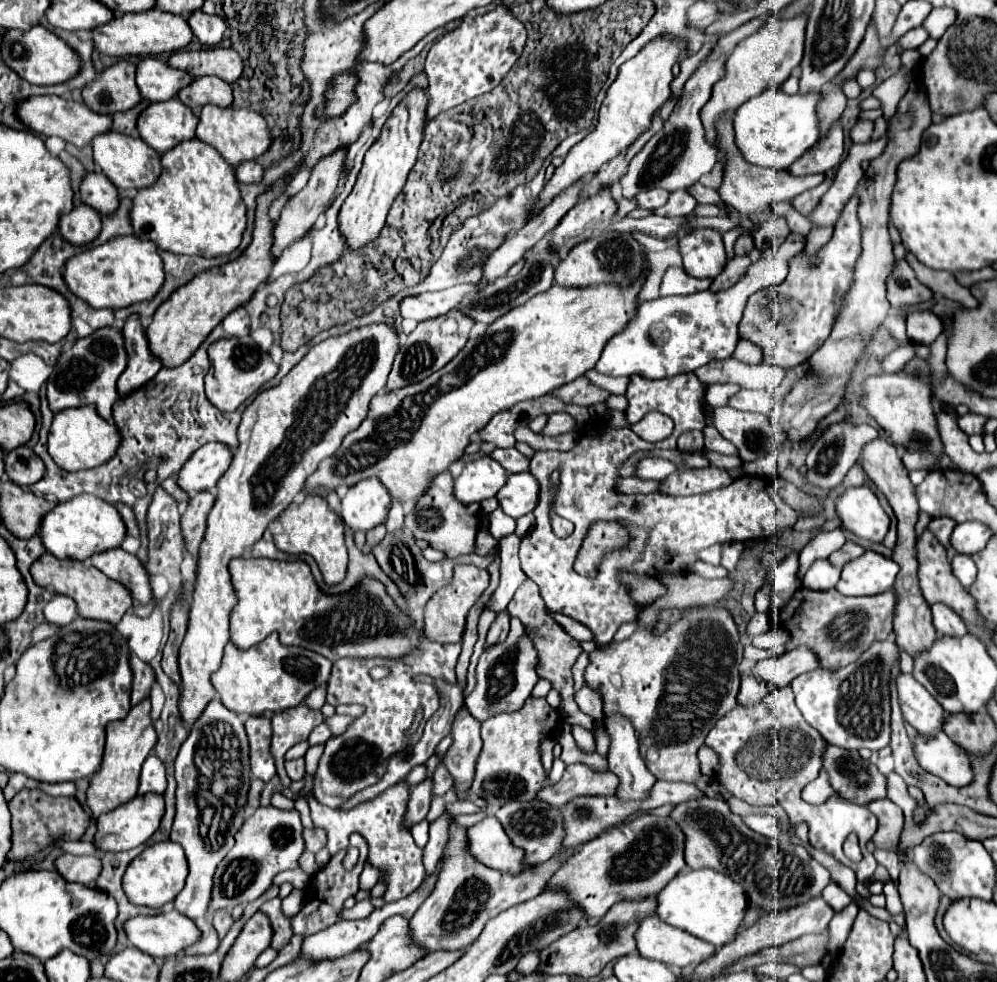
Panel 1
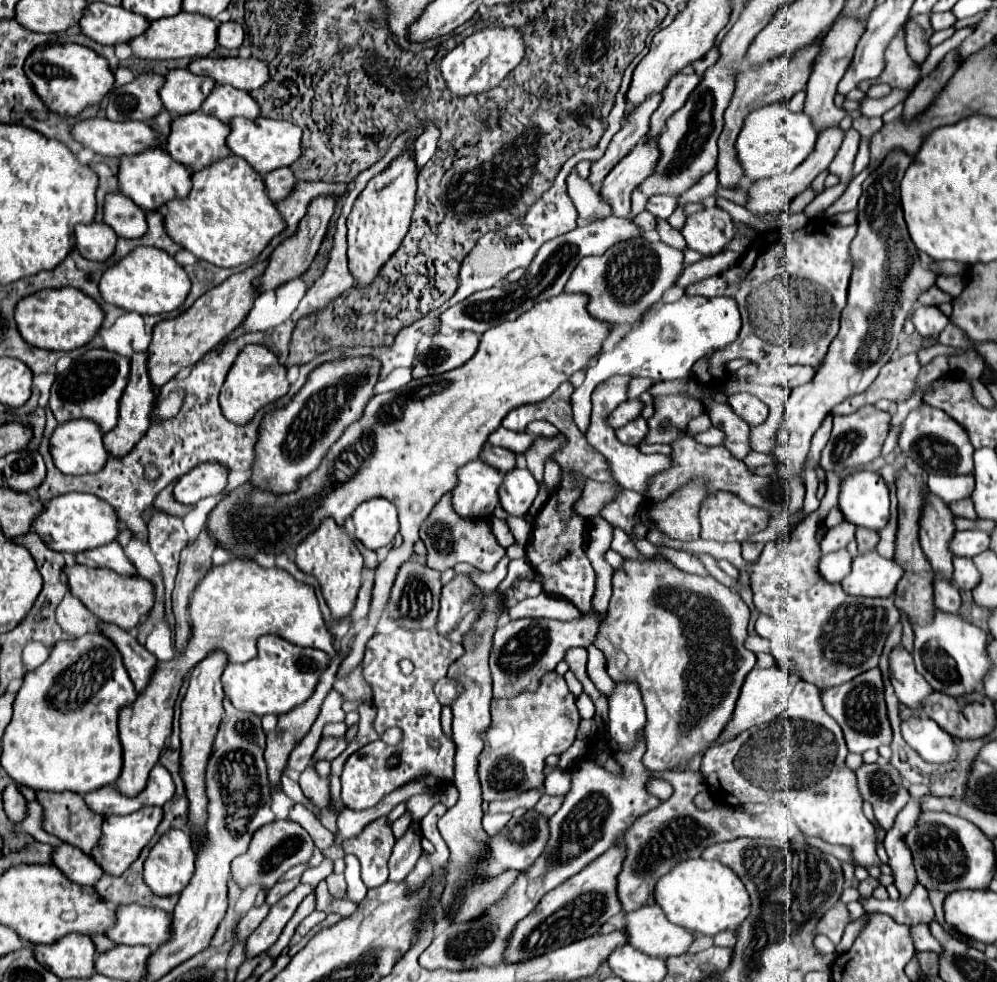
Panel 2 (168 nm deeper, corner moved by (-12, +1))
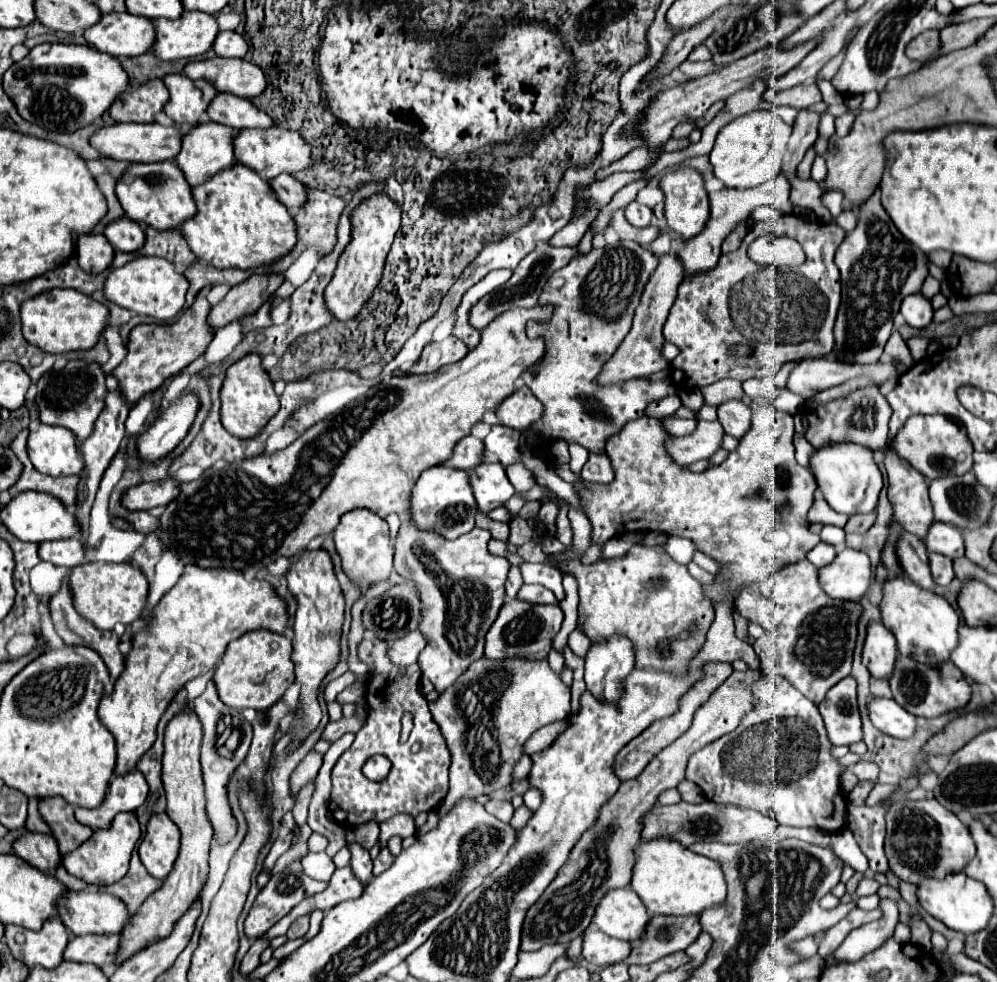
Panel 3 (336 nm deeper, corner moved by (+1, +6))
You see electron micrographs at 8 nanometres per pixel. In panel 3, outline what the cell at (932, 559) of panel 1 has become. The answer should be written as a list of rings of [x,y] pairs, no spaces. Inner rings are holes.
[[[889,449],[885,453],[883,463],[885,463],[885,469],[887,469],[887,477],[889,477],[889,501],[895,509],[897,523],[905,531],[925,539],[925,535],[927,535],[927,531],[933,523],[933,507],[931,507],[931,501],[929,501],[929,481],[917,469],[913,469],[909,465],[909,461],[901,459],[893,449]]]

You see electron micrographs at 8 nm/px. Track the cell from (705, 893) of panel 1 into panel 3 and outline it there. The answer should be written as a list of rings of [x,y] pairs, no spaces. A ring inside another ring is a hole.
[[[651,839],[639,843],[635,853],[635,867],[629,887],[641,897],[651,915],[691,915],[725,901],[725,879],[717,861],[691,853],[673,839]]]

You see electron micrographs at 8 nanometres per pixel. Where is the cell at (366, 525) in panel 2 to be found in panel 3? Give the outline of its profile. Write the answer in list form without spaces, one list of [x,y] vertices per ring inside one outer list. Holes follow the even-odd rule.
[[[353,509],[341,515],[337,529],[333,531],[335,551],[341,557],[341,569],[351,579],[361,593],[365,593],[373,583],[385,581],[393,571],[393,545],[389,539],[389,527],[385,521],[367,509]]]

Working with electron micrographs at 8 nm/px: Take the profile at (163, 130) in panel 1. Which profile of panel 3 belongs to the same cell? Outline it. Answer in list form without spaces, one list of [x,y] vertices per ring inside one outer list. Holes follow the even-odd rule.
[[[199,123],[195,125],[193,131],[189,131],[183,137],[183,147],[181,153],[177,155],[175,163],[181,167],[187,183],[191,187],[201,185],[205,181],[209,181],[209,177],[213,177],[215,173],[223,171],[223,169],[231,169],[233,165],[237,165],[239,161],[235,159],[235,151],[233,151],[233,137],[235,137],[235,129],[229,129],[225,125],[217,125],[217,123]]]

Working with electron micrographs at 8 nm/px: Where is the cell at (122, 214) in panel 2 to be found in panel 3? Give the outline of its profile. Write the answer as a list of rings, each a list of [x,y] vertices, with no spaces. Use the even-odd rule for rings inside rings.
[[[121,217],[119,221],[109,223],[105,229],[105,237],[113,245],[113,249],[125,253],[135,253],[145,243],[145,231],[129,217]]]

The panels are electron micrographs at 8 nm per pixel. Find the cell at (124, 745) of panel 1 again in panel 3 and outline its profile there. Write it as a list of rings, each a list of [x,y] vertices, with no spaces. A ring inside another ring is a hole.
[[[187,565],[179,583],[165,593],[165,597],[153,609],[151,623],[133,635],[133,647],[125,657],[125,669],[121,677],[115,681],[113,693],[105,695],[99,705],[101,723],[113,733],[117,743],[117,775],[129,773],[139,757],[151,749],[157,739],[157,723],[165,713],[169,701],[173,701],[175,693],[191,679],[213,671],[219,657],[225,653],[227,645],[255,629],[269,629],[275,633],[283,633],[287,627],[287,605],[273,591],[267,581],[247,581],[243,573],[231,569],[199,569],[197,565]]]

